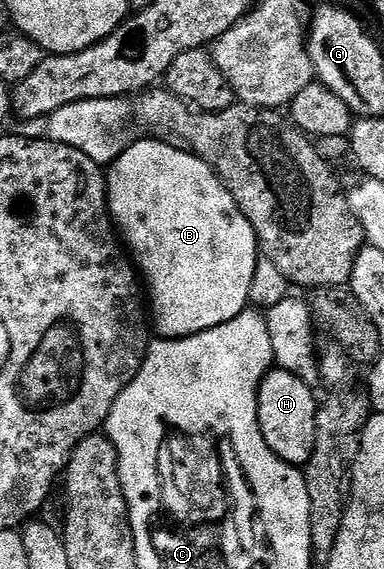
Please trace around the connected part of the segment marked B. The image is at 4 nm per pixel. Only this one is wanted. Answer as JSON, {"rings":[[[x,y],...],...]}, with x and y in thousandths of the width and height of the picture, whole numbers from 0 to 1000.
{"rings":[[[352,244],[346,251],[328,258],[305,281],[284,290],[276,311],[276,346],[286,350],[289,388],[299,402],[313,409],[326,434],[346,445],[346,462],[354,466],[357,476],[385,508],[385,534],[396,543],[398,582],[422,594],[461,594],[466,591],[497,591],[531,580],[552,580],[552,573],[573,573],[604,559],[615,559],[615,552],[643,547],[651,534],[648,511],[656,504],[659,483],[669,480],[677,455],[667,404],[656,397],[656,390],[646,390],[646,383],[630,374],[625,362],[604,348],[599,336],[583,327],[583,320],[518,274],[508,274],[503,267],[484,260],[448,258],[430,244],[357,246]]]}

